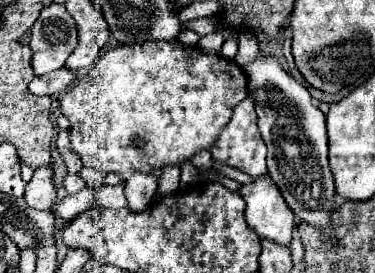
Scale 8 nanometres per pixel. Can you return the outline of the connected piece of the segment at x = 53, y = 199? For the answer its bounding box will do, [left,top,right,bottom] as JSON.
[25,164,57,210]

